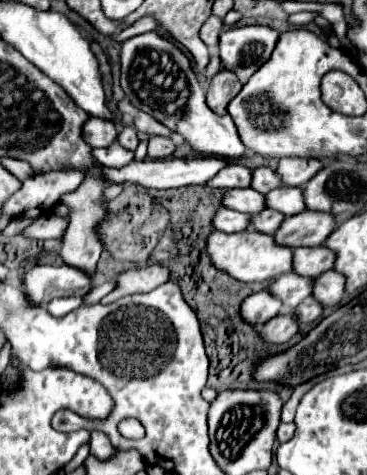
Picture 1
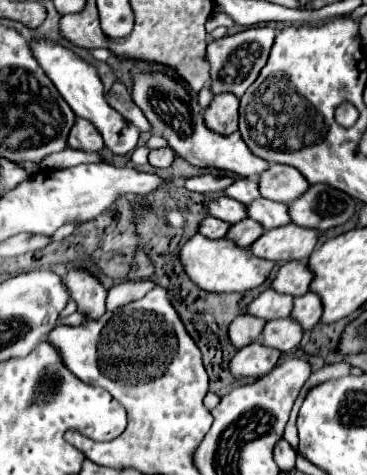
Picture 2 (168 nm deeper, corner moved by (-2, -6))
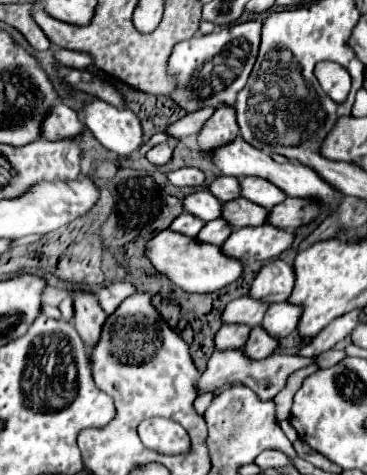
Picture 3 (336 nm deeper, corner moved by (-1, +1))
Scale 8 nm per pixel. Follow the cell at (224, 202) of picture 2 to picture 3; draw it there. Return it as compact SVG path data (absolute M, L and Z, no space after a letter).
M196 191L196 193L186 195L182 205L184 205L186 213L190 213L202 221L218 219L218 209L222 209L222 203L208 191Z

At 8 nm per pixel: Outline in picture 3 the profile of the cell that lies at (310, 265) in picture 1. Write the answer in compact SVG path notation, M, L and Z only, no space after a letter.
M282 259L268 261L250 287L250 297L262 303L280 303L286 301L294 287L294 273L292 265L284 263Z

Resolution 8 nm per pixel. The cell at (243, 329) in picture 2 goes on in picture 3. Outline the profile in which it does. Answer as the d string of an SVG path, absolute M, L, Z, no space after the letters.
M222 325L214 337L216 349L240 349L250 335L250 327L246 325Z

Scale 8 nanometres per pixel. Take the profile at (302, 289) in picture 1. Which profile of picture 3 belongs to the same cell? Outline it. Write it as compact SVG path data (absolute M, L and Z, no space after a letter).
M244 295L240 299L234 299L226 305L226 309L222 311L220 319L224 325L248 325L248 327L256 327L258 323L262 323L262 317L266 313L268 305L262 305L262 301L254 301L252 297Z

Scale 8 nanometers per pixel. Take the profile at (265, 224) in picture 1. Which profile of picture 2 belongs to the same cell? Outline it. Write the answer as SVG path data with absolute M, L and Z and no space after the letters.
M243 220L243 222L237 222L235 226L231 226L227 238L235 240L237 244L241 246L251 246L251 242L255 242L255 238L259 238L263 234L263 226L259 222L253 222L253 220Z

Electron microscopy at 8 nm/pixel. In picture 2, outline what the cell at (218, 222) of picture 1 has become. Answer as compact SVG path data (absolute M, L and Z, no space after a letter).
M207 216L207 218L201 222L199 232L201 232L203 236L207 236L207 238L223 238L223 236L227 236L229 228L231 228L231 226L229 226L227 222L215 220L215 216Z

